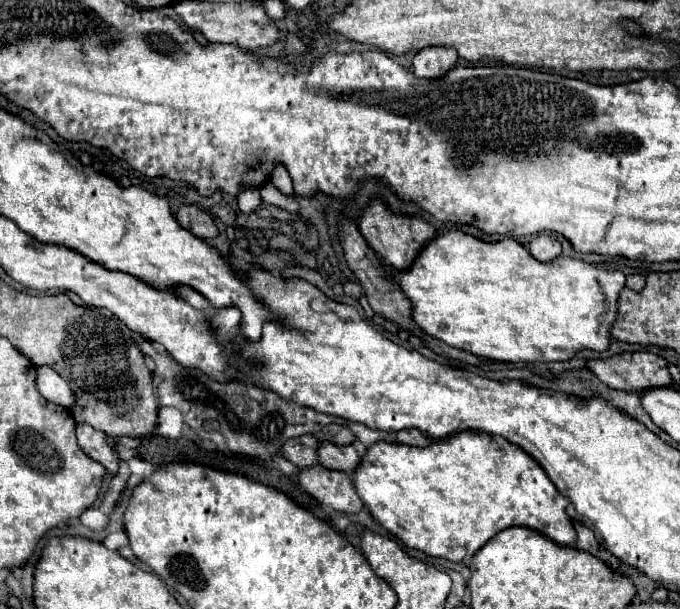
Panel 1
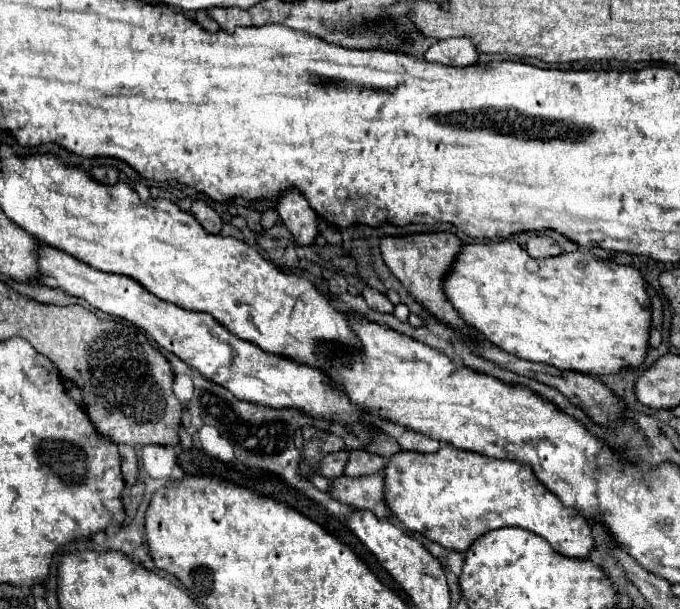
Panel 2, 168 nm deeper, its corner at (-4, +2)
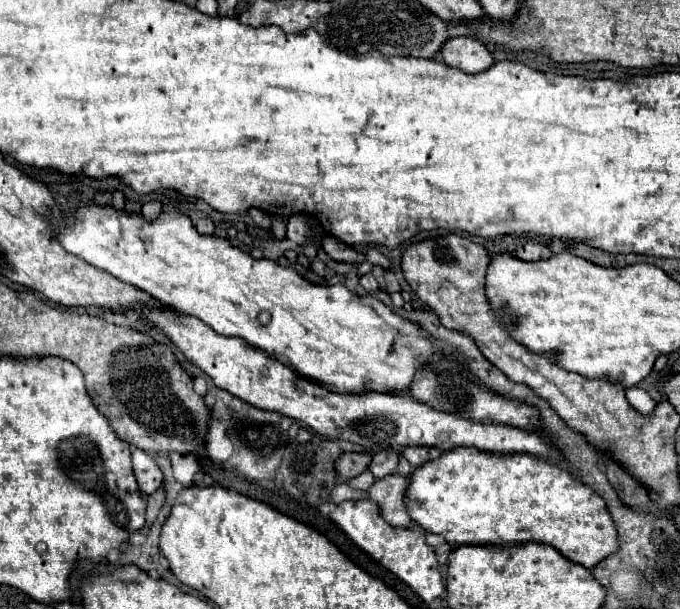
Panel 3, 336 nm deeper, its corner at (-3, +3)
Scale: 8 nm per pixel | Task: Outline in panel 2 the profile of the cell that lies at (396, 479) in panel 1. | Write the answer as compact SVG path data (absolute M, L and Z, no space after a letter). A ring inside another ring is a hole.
M445 444L435 454L395 454L387 462L385 480L387 504L403 526L447 550L465 552L479 536L505 526L529 530L569 558L585 558L595 546L589 520L577 508L563 506L521 462L497 460Z

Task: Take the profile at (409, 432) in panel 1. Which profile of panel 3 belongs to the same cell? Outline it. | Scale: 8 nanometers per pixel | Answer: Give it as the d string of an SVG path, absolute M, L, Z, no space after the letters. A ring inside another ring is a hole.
M404 447L402 449L402 455L408 459L408 463L412 467L422 465L422 463L426 463L430 459L436 459L440 453L442 453L440 449L432 449L432 447Z

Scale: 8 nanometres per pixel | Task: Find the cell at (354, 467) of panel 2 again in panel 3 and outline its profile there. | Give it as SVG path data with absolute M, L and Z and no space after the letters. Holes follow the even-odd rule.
M386 449L386 451L380 451L376 455L372 455L372 461L368 465L368 471L374 473L376 479L380 477L386 477L390 473L396 471L396 465L398 465L398 455L394 449Z

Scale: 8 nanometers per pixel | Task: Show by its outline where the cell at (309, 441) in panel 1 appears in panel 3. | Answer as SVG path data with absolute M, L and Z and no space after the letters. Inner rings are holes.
M342 453L340 461L336 461L336 475L342 479L356 477L368 467L368 463L370 463L368 453Z

